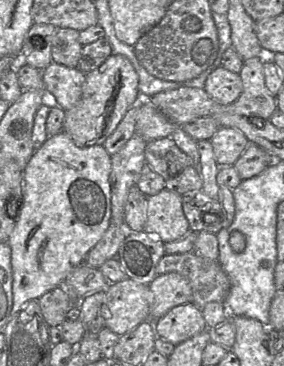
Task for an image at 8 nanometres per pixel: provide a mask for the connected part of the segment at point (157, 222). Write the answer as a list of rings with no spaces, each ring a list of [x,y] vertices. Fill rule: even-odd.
[[[167,189],[147,197],[147,220],[144,232],[156,236],[163,243],[173,242],[184,237],[189,231],[189,223],[182,209],[182,196]]]

